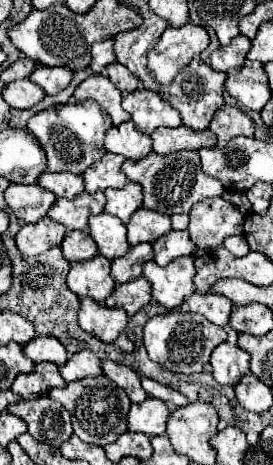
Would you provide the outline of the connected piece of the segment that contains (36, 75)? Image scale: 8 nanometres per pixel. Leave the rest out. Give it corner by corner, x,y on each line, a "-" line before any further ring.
38,66
38,68
32,72
30,80
32,80
34,84
38,84
46,94
54,96
54,94
58,94
60,90
64,90
64,88
70,84
72,76
74,76
74,72
72,72
70,68
66,68
66,66
58,66
58,68

